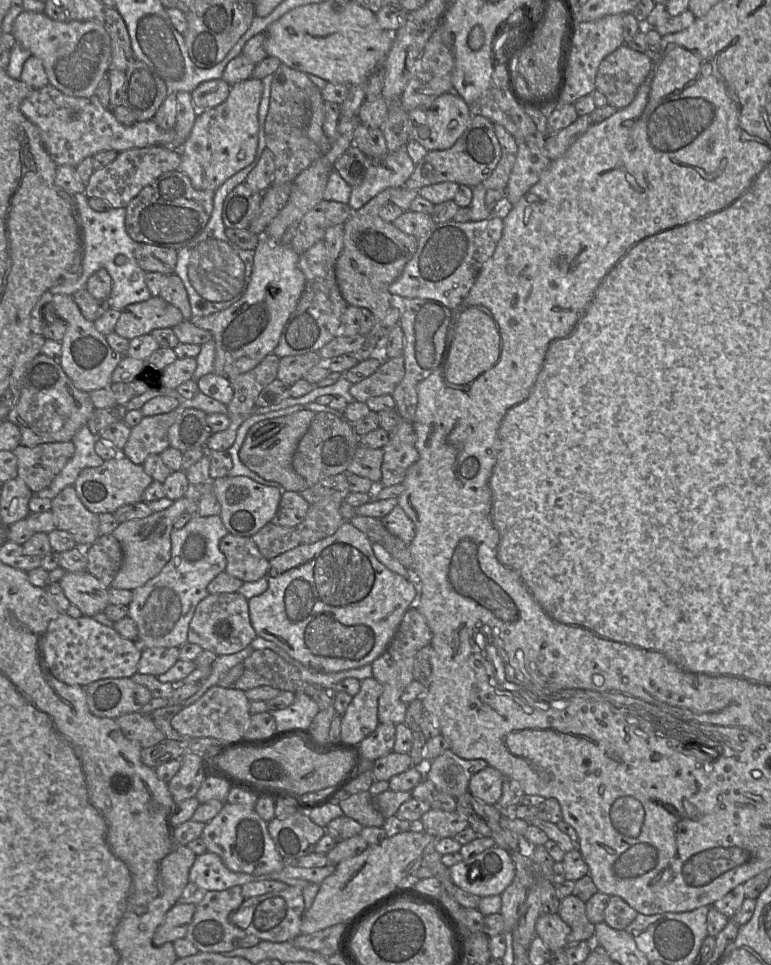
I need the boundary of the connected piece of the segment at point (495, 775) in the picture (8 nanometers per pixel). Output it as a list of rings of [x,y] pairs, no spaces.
[[[488,765],[471,777],[469,792],[479,800],[497,806],[502,795],[503,780],[504,776]]]

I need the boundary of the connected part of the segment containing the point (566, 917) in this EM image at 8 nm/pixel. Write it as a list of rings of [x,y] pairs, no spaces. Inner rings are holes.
[[[574,895],[563,898],[557,914],[570,928],[568,945],[581,941],[593,943],[595,925],[589,921],[585,903],[581,899]]]

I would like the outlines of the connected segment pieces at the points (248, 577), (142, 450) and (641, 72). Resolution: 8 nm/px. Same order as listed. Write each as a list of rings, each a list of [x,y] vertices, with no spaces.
[[[228,533],[219,543],[227,564],[225,572],[245,582],[257,581],[267,576],[269,560],[259,551],[252,537]]]
[[[180,406],[175,410],[154,416],[144,416],[141,422],[131,428],[130,437],[121,455],[137,465],[143,465],[151,454],[161,454],[170,447],[169,429],[181,414]]]
[[[622,45],[601,61],[595,87],[606,96],[609,105],[622,109],[635,98],[650,72],[651,62],[644,52]]]

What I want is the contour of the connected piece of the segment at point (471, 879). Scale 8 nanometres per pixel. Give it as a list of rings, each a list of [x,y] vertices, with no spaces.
[[[495,845],[449,868],[455,886],[479,897],[501,895],[515,877],[510,853]]]

